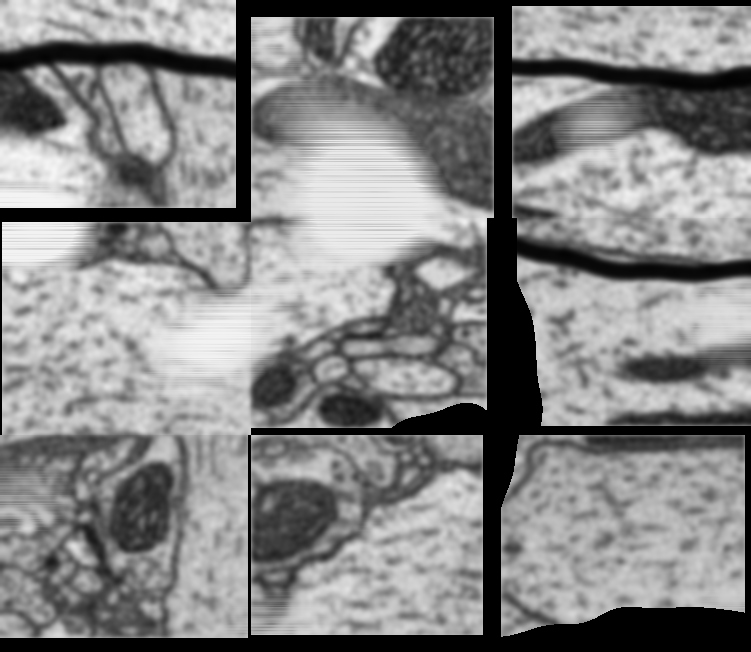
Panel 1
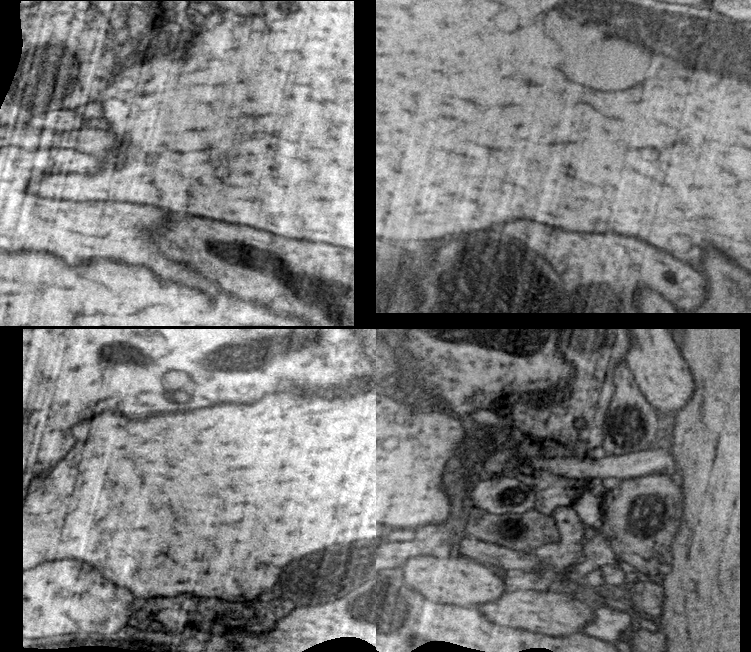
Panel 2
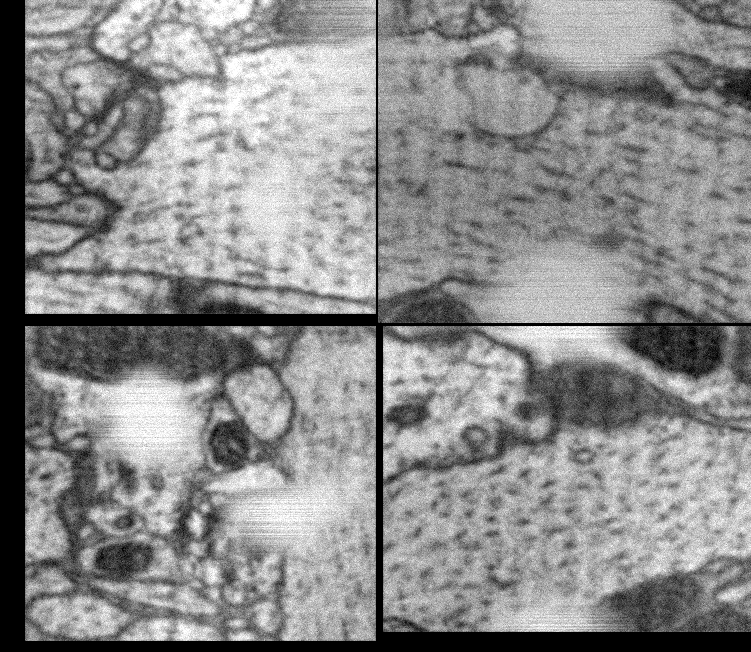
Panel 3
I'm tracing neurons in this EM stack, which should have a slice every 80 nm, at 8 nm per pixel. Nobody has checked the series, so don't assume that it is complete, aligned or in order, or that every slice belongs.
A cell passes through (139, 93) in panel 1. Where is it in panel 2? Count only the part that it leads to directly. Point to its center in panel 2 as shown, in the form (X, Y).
(664, 377)

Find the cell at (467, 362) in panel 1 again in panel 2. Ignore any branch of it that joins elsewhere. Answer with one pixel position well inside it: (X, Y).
(554, 559)

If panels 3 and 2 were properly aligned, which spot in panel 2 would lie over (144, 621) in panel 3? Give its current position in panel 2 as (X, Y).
(529, 594)

